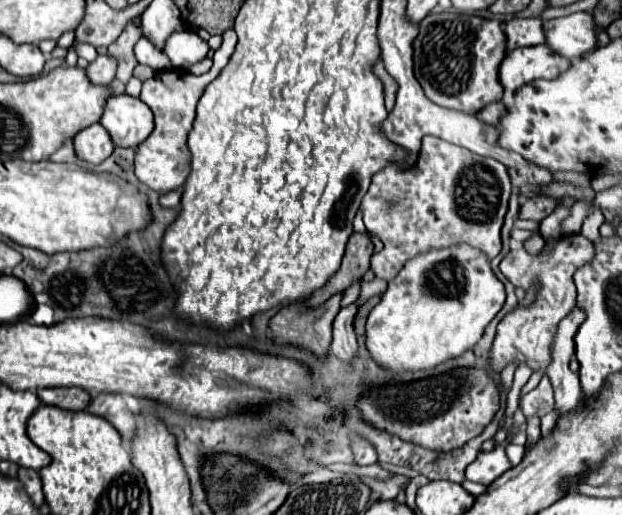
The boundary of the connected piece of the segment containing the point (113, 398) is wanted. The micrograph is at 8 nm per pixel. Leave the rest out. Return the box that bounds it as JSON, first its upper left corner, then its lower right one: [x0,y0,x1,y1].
[87,393,135,443]

